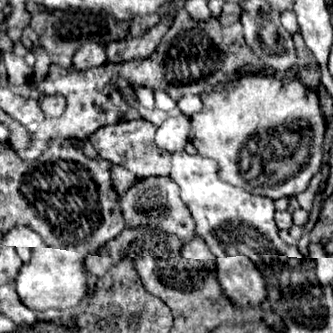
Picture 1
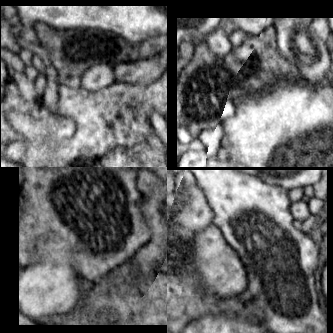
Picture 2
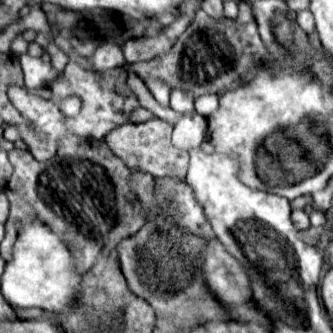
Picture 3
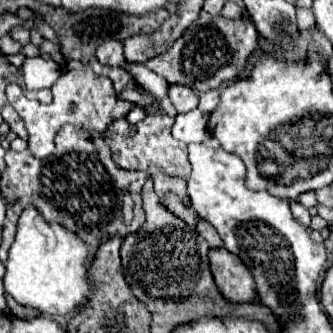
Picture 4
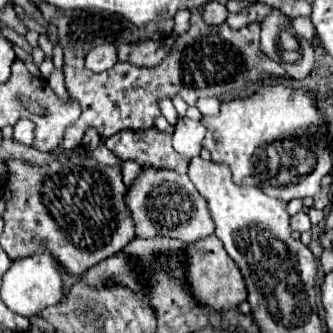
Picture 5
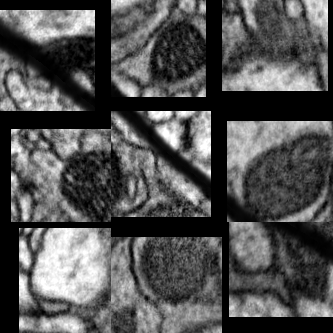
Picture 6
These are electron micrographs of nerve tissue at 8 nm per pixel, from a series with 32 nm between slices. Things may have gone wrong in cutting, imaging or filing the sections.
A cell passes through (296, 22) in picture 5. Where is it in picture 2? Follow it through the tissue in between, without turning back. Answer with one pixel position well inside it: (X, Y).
(322, 30)

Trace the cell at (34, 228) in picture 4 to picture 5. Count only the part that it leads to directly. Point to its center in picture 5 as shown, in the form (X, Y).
(33, 284)

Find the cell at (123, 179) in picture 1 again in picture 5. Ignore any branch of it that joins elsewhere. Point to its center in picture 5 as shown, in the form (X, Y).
(131, 169)

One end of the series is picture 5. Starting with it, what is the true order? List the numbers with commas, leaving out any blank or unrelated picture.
5, 2, 1, 3, 6, 4

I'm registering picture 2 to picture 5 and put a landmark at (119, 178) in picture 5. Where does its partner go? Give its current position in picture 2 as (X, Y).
(132, 184)

